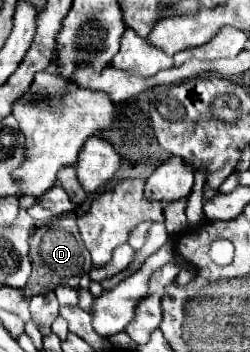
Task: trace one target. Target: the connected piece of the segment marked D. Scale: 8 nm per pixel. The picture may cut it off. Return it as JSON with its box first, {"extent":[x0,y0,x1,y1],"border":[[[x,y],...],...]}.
{"extent":[24,227,92,299],"border":[[[38,227],[36,233],[30,237],[30,261],[32,261],[32,273],[24,287],[24,295],[30,299],[38,293],[54,291],[58,285],[70,285],[78,287],[80,277],[88,275],[92,269],[92,263],[88,259],[88,251],[80,237],[76,237],[68,229],[56,229],[56,227]]]}

